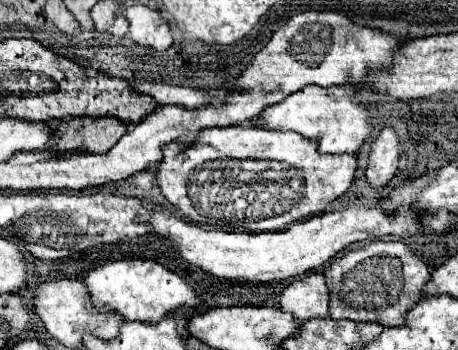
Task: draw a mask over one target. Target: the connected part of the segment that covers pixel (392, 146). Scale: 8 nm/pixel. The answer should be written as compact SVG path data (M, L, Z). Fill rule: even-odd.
M385 126L377 140L371 144L369 166L365 170L365 178L371 188L385 188L389 180L395 176L399 164L399 140L391 126Z

